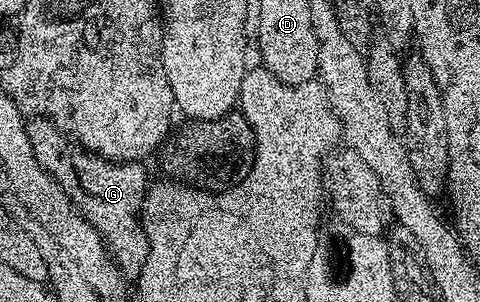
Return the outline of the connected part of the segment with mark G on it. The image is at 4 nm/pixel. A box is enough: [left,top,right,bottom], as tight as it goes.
[24,118,150,280]

